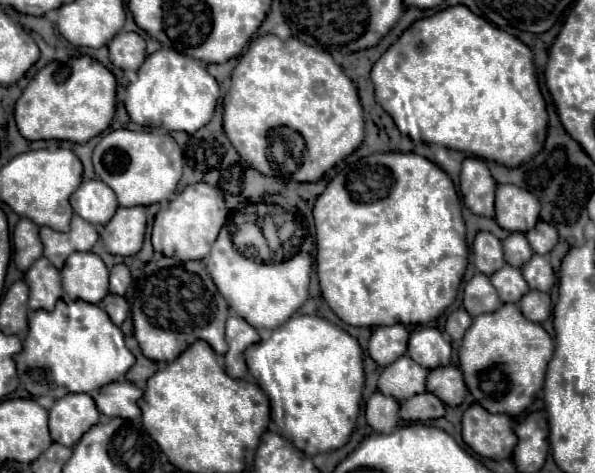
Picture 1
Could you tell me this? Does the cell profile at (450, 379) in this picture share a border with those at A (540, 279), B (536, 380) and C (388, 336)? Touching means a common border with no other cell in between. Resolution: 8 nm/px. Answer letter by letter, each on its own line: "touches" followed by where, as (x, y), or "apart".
A: apart
B: touches (463, 379)
C: apart

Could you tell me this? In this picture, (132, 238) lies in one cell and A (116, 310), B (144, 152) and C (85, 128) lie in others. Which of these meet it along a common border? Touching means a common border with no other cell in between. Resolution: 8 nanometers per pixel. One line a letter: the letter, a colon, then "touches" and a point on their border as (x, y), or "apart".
A: apart
B: touches (134, 205)
C: apart

